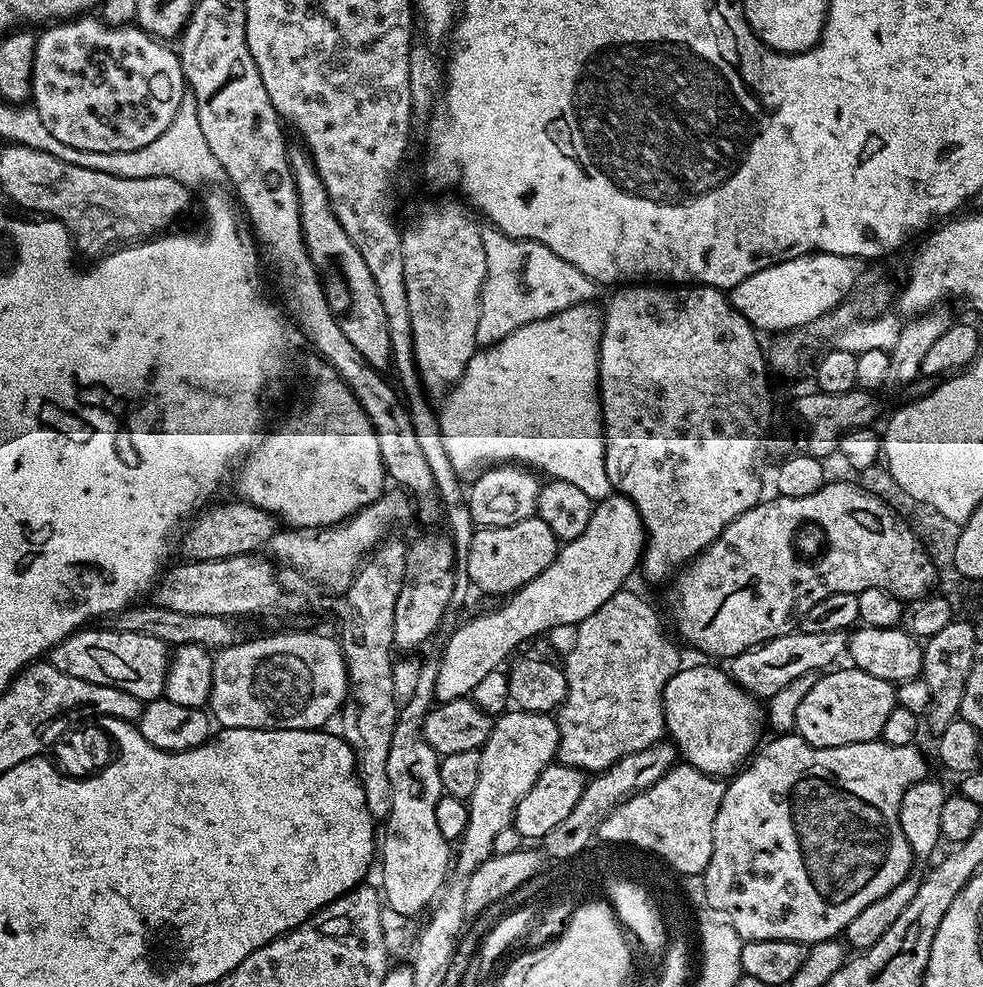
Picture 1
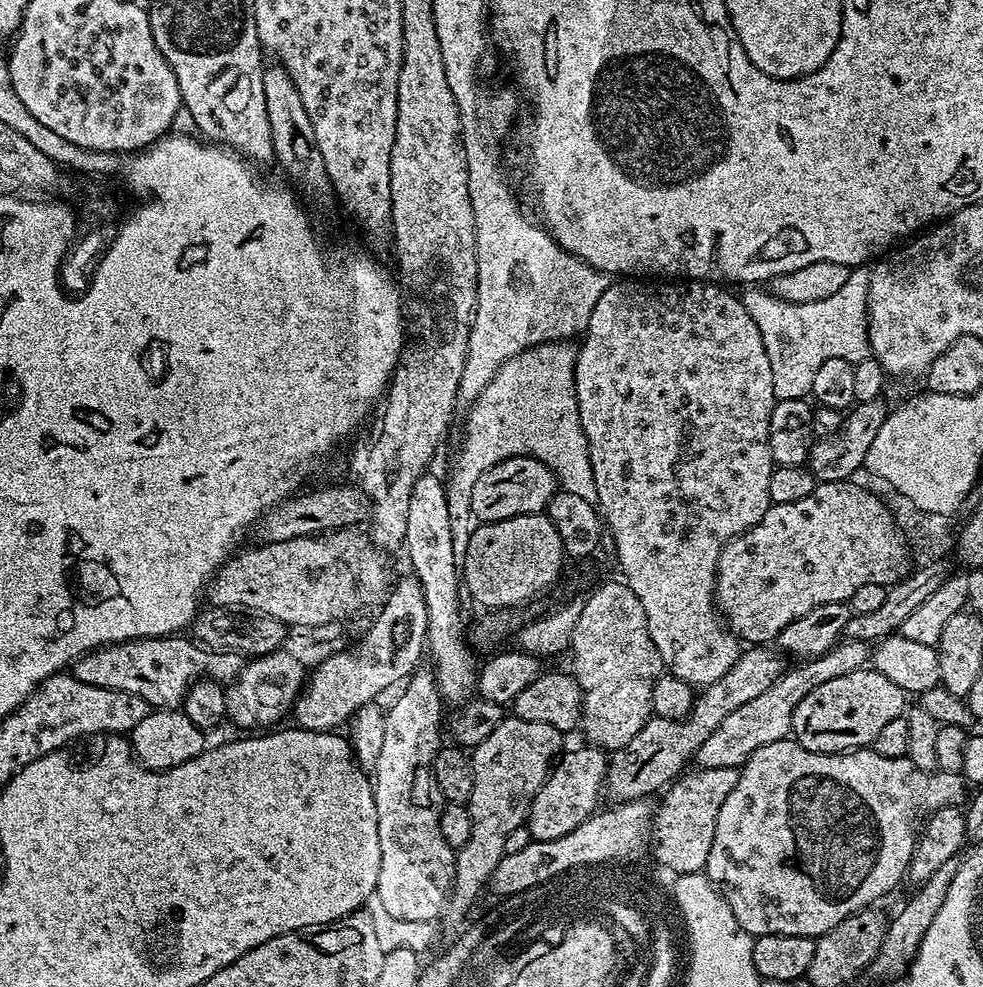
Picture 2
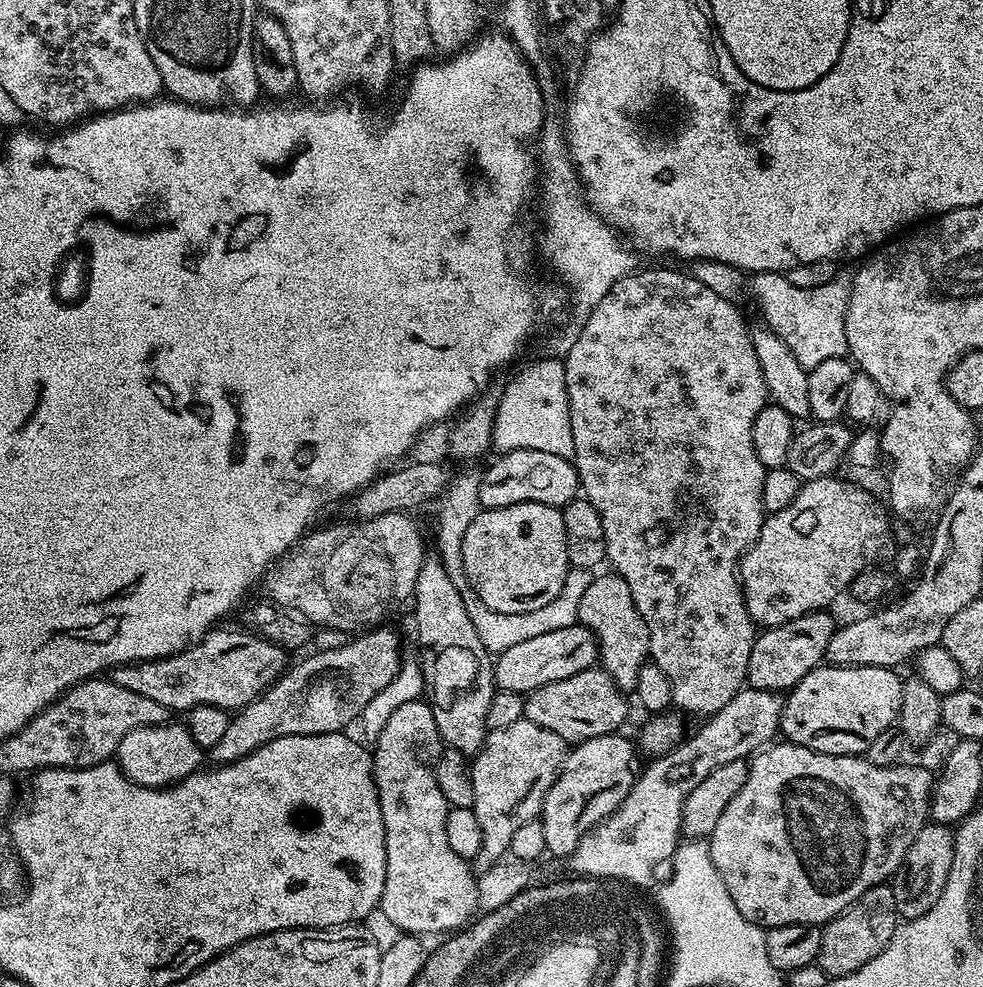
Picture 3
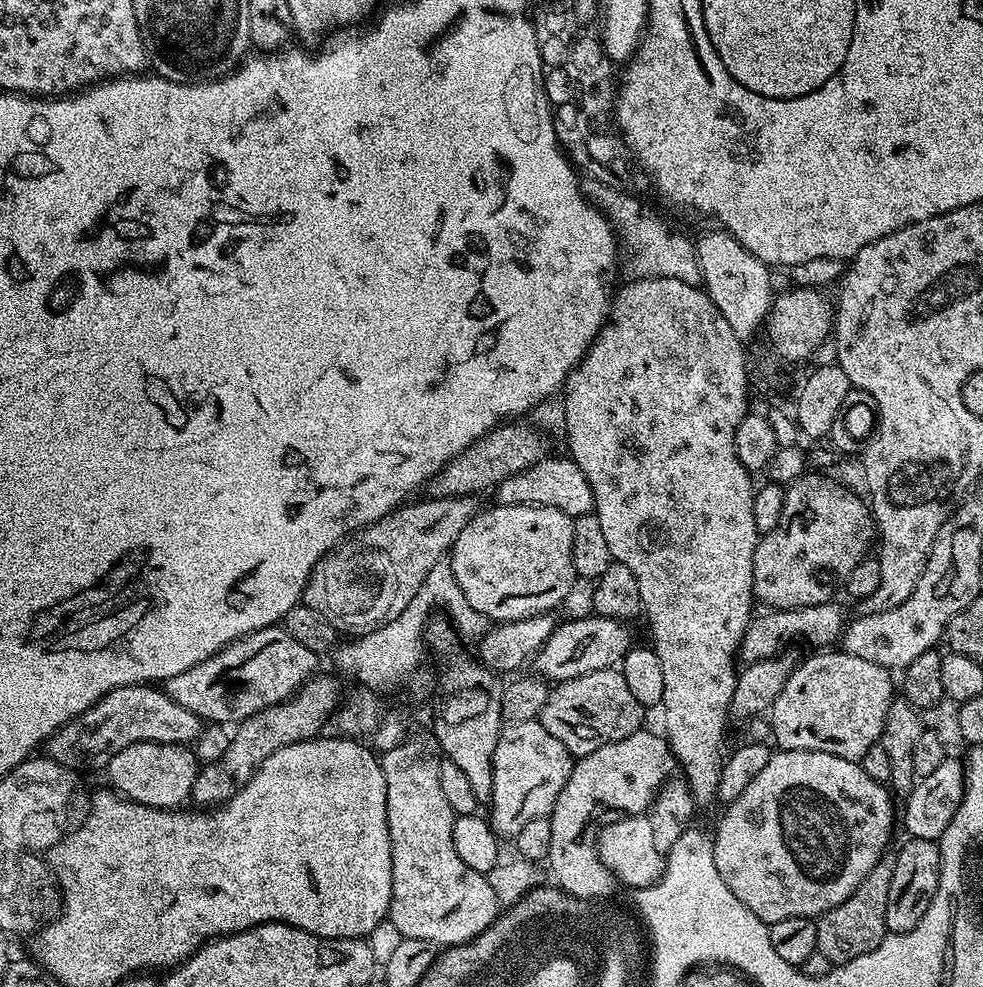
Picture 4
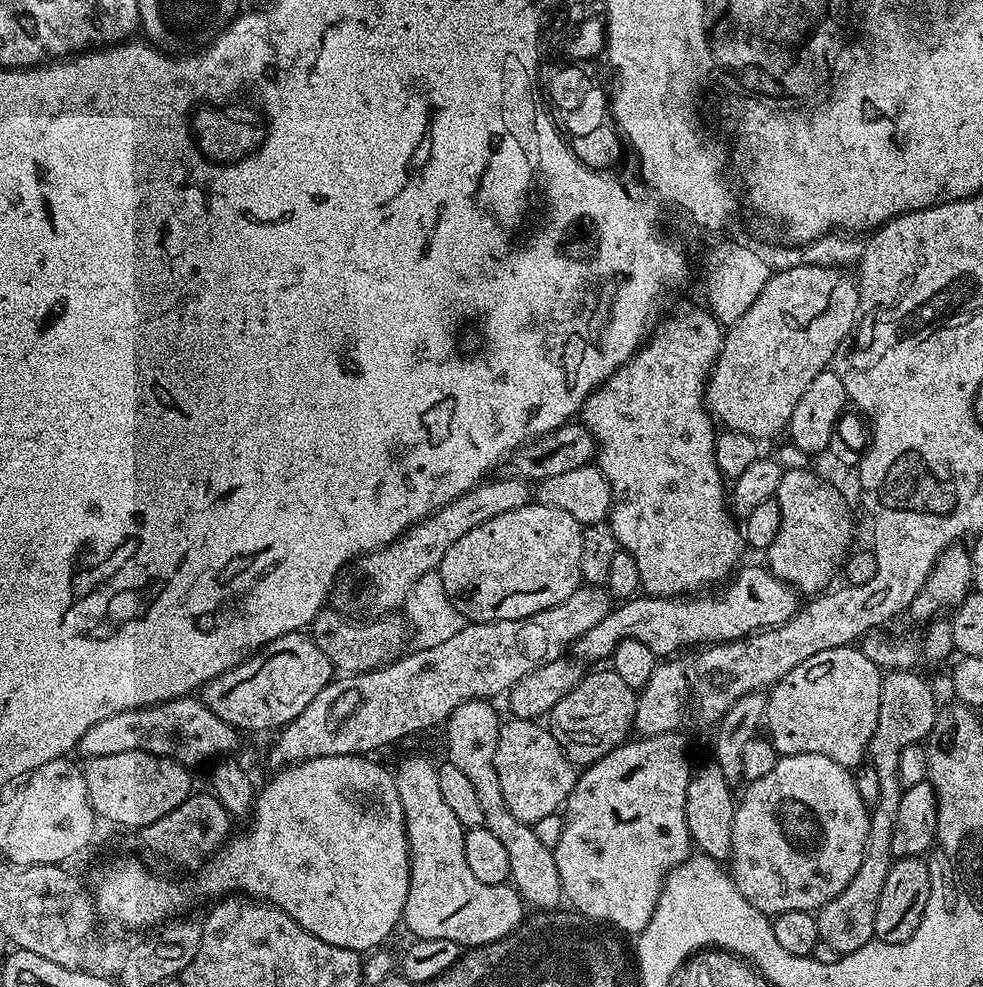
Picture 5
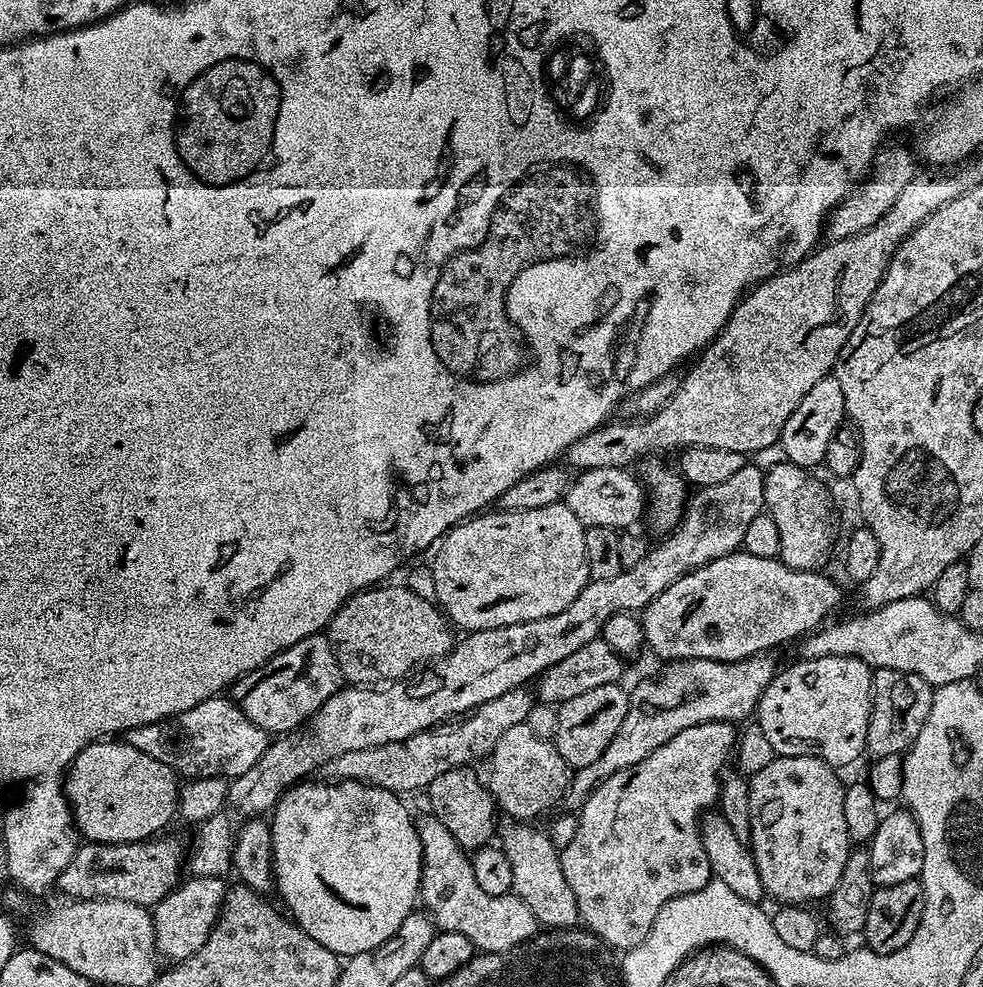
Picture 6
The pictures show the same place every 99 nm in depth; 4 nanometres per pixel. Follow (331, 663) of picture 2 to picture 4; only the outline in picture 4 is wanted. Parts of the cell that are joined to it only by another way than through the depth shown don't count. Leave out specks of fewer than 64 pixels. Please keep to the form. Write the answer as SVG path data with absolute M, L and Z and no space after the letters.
M320 675L309 678L289 700L258 710L258 714L235 725L226 754L197 771L190 797L191 803L196 803L193 805L219 806L226 803L238 789L246 786L248 779L256 773L256 767L266 762L274 750L282 750L282 746L290 746L294 742L311 740L325 731L324 723L333 719L338 699L335 682L328 676Z

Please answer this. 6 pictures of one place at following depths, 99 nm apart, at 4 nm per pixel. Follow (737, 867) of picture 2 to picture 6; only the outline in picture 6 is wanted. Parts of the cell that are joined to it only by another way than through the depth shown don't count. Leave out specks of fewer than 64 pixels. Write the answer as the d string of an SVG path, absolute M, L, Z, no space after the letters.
M777 756L770 762L770 766L765 766L763 770L751 773L748 789L750 790L750 830L752 831L752 839L750 847L752 849L752 857L758 868L758 878L762 880L762 886L765 893L769 897L780 900L781 905L798 904L801 906L811 905L811 900L823 901L834 890L834 886L838 886L838 882L842 878L842 870L848 861L848 853L850 851L850 841L848 839L848 831L846 830L846 813L842 811L842 798L846 787L845 781L840 781L836 777L837 769L833 765L827 764L826 761L818 759L817 756Z

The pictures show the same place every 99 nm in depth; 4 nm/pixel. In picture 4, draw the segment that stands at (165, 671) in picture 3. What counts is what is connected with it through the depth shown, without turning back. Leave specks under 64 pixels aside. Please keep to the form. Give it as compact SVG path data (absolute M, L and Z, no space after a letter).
M282 626L263 628L227 644L220 652L163 681L166 695L186 706L201 721L235 726L283 700L289 700L317 671L317 653L306 650Z

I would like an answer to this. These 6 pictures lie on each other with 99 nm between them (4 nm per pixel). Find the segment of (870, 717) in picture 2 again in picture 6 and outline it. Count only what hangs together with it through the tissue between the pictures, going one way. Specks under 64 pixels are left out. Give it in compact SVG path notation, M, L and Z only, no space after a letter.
M827 656L826 658L814 658L813 660L797 659L797 664L792 664L789 668L781 667L776 673L776 677L766 686L762 698L756 703L754 713L755 723L762 726L762 734L770 738L770 746L774 746L777 756L817 756L818 759L826 761L833 766L840 764L852 764L860 755L865 755L868 743L866 742L866 730L870 722L870 710L872 709L872 673L866 662L862 662L853 656Z

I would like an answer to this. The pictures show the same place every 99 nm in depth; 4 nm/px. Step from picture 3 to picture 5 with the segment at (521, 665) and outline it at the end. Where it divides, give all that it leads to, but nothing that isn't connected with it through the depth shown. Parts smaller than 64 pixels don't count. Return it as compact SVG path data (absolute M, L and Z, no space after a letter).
M760 566L760 568L741 567L727 581L726 587L720 591L724 590L725 592L720 592L717 596L708 596L712 594L688 594L685 596L637 594L623 601L619 606L613 607L606 614L606 618L602 618L602 622L598 622L598 626L594 626L594 630L586 630L586 634L578 637L570 649L571 655L581 662L589 662L588 660L607 661L613 650L623 640L637 640L642 642L642 646L650 646L650 650L657 658L668 658L681 650L692 650L697 646L727 644L730 640L743 640L744 637L751 636L753 632L758 632L761 628L776 628L792 617L798 607L796 589L791 588L789 584L782 583L764 566Z

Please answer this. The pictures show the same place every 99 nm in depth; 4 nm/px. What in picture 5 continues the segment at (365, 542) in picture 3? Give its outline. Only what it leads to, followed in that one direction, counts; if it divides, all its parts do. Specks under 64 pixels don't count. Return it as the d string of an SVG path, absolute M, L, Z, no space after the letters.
M504 474L501 480L496 479L485 479L454 502L437 508L426 519L407 528L394 542L364 553L355 561L356 569L345 571L333 584L331 607L349 618L375 618L395 613L414 584L428 571L439 569L446 550L450 550L462 534L474 530L474 526L482 526L482 522L490 518L498 518L498 514L518 510L533 499L534 492L529 481L511 474Z

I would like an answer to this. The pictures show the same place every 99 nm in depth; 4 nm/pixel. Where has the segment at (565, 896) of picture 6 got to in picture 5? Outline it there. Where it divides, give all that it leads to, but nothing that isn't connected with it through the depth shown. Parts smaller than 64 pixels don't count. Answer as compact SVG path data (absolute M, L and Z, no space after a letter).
M468 700L465 704L459 704L448 715L442 728L445 738L448 739L446 760L447 763L458 766L458 770L462 770L462 774L466 774L466 779L474 786L482 809L483 827L488 828L490 834L495 834L502 841L502 847L510 857L510 883L521 900L532 910L556 910L564 900L562 882L558 878L556 853L538 842L533 825L518 822L518 818L510 814L506 798L502 798L502 786L498 782L498 770L494 766L502 716L490 705L488 700Z

